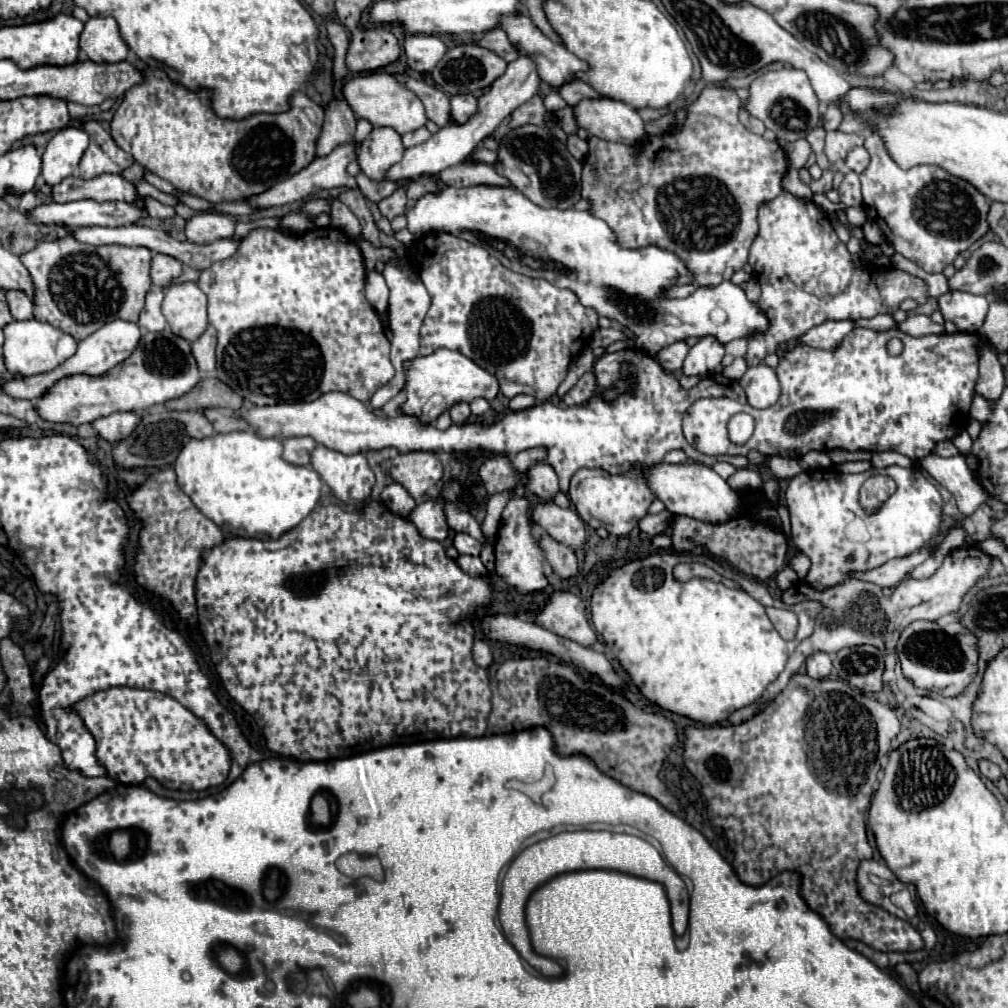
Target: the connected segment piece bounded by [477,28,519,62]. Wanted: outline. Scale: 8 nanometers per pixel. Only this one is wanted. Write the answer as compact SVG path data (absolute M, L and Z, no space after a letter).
M495 28L493 32L487 32L485 36L481 36L481 40L477 40L483 48L493 50L495 54L499 54L505 62L513 62L519 58L519 50L511 44L511 40L507 38L503 28Z

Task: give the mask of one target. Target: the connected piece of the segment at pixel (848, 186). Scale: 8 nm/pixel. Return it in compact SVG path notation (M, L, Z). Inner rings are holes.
M855 172L845 174L845 180L839 186L839 196L841 196L841 202L845 206L863 206L859 174L855 174Z

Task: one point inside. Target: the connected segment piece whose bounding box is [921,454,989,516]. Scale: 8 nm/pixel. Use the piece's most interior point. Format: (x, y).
(952, 473)

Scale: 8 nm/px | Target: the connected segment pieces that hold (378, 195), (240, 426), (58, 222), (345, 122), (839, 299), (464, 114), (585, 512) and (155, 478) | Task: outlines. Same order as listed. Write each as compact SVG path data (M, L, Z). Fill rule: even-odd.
M357 174L357 184L359 184L359 190L365 194L365 198L371 200L371 202L381 202L383 198L386 198L393 192L393 188L399 186L399 184L393 184L391 180L373 182L365 174Z
M211 408L203 410L203 416L213 424L215 432L233 432L233 430L247 430L247 424L241 418L235 418L229 414L229 410L223 408Z
M79 200L69 204L41 204L33 208L27 218L33 224L47 224L47 226L127 226L133 224L145 210L137 208L135 204L97 204L95 200Z
M331 100L325 108L325 124L316 145L316 156L331 154L335 146L343 142L353 142L353 128L357 118L345 100Z
M789 192L779 194L775 200L763 204L759 208L759 236L755 238L751 252L749 252L749 264L753 266L753 276L761 284L761 298L759 304L769 316L771 328L765 336L755 336L749 340L749 352L745 354L745 360L749 366L757 366L765 360L765 356L775 354L777 348L791 340L799 338L805 332L809 332L813 326L823 324L825 320L859 320L859 318L873 318L877 314L893 314L899 310L899 304L907 298L915 300L917 304L925 304L927 284L903 270L897 268L883 268L883 266L857 266L851 260L851 254L847 246L837 238L835 230L831 228L829 220L823 216L825 212L819 210L811 200L797 198Z
M459 94L451 98L451 114L453 120L459 124L465 124L475 112L477 112L477 98L473 94Z
M581 468L579 472L575 472L575 476L571 478L569 498L583 522L587 522L591 528L603 526L613 536L629 534L637 526L637 520L647 514L649 504L655 500L655 496L649 492L643 480L635 480L619 474L613 476L599 468L593 468L593 470Z
M173 468L155 472L147 482L129 494L129 506L145 522L141 530L141 550L135 562L137 582L173 604L181 618L197 622L195 574L201 566L201 552L223 542L223 532L205 518L191 498L179 488Z

